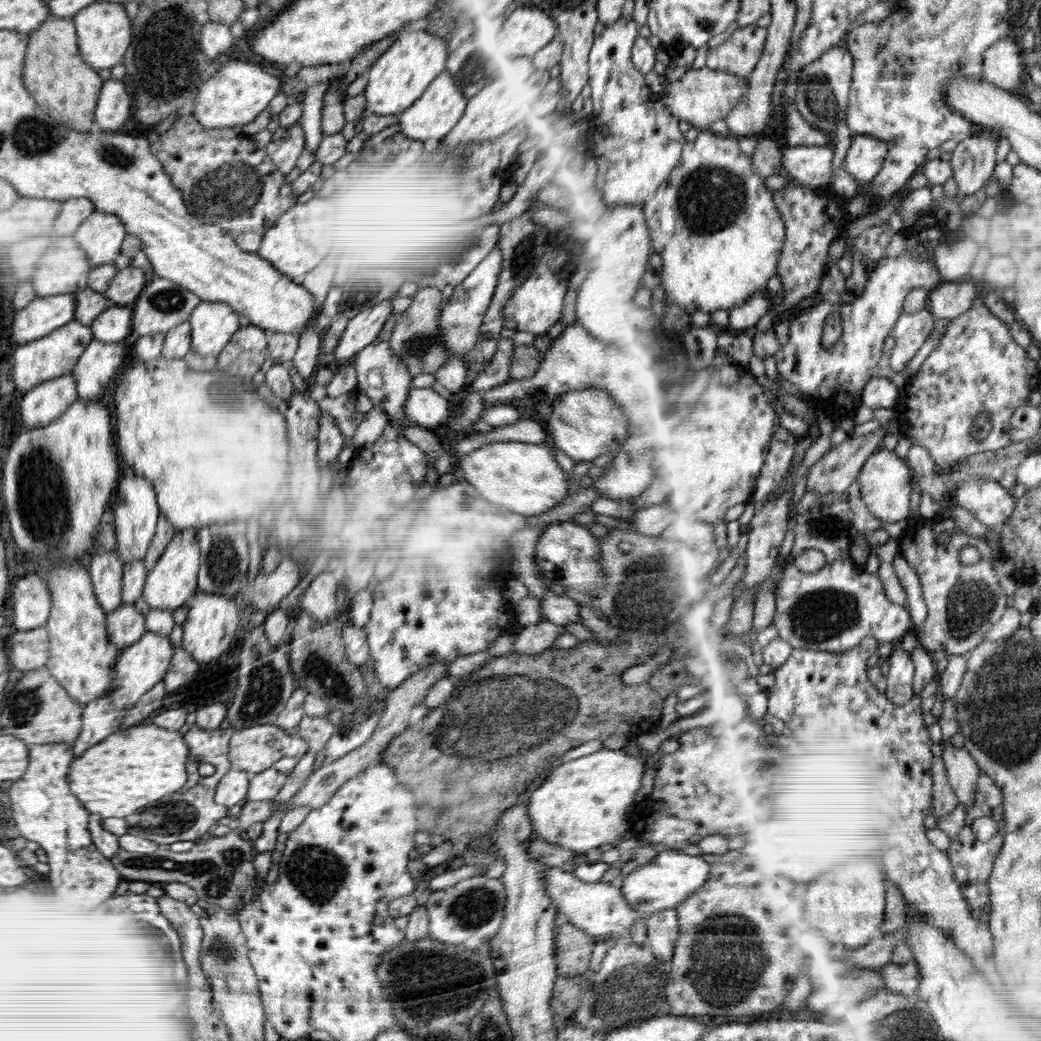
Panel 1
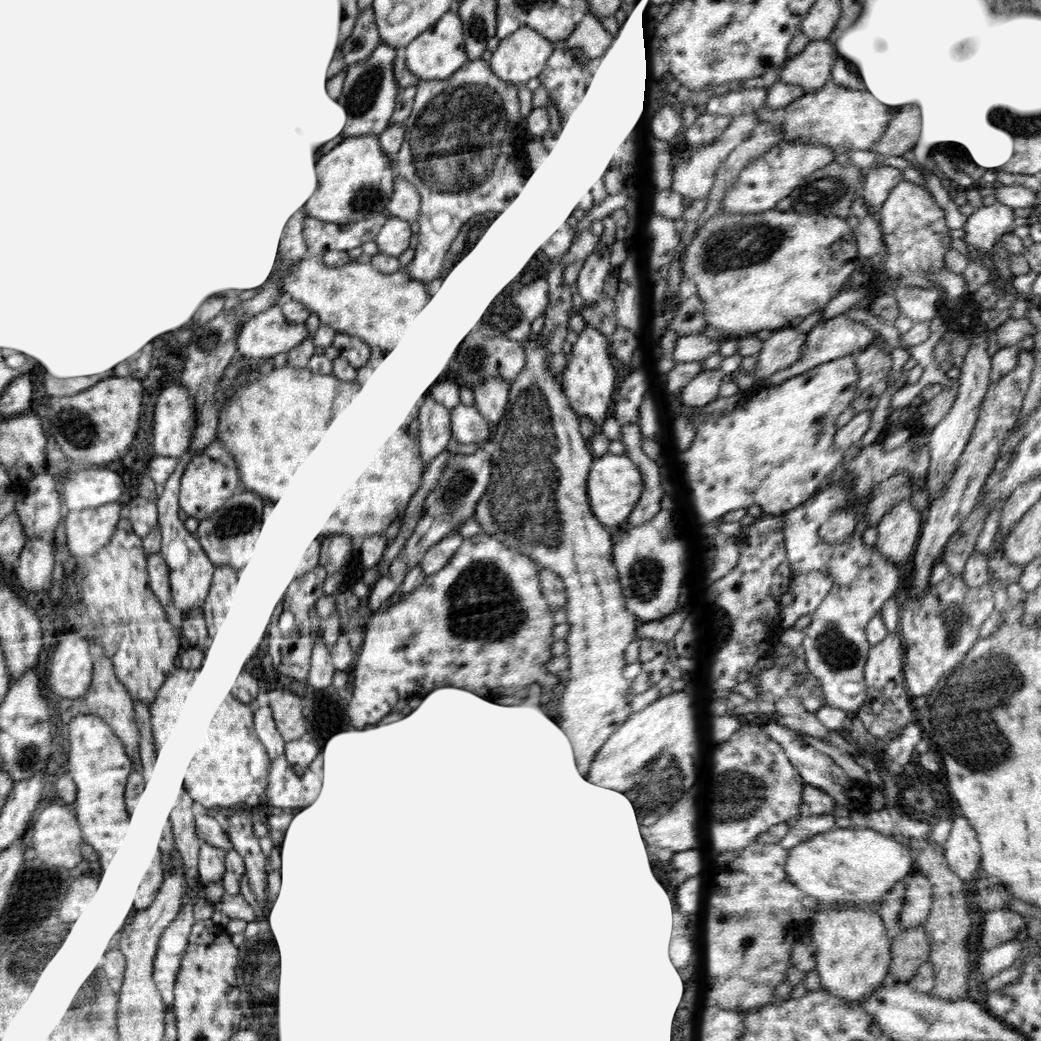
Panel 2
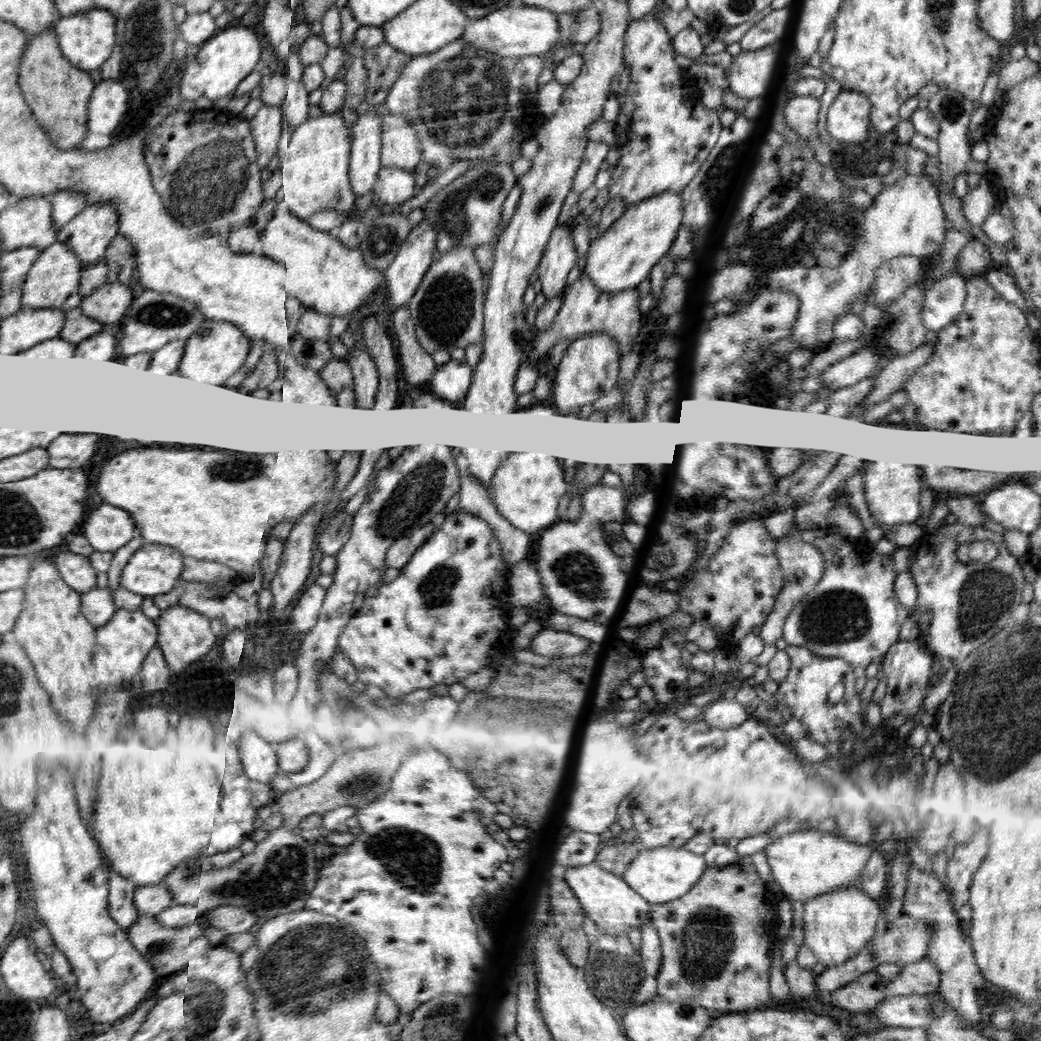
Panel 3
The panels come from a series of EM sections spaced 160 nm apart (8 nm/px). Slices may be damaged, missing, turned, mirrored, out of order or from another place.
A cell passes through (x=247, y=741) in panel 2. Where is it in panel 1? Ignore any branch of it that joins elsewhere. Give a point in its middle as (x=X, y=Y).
(x=135, y=768)

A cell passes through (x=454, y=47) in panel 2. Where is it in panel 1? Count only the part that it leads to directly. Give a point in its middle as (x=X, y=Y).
(x=442, y=108)

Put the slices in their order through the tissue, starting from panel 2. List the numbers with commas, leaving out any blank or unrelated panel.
2, 3, 1

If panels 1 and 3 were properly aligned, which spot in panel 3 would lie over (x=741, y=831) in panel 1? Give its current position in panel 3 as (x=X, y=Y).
(x=724, y=820)

